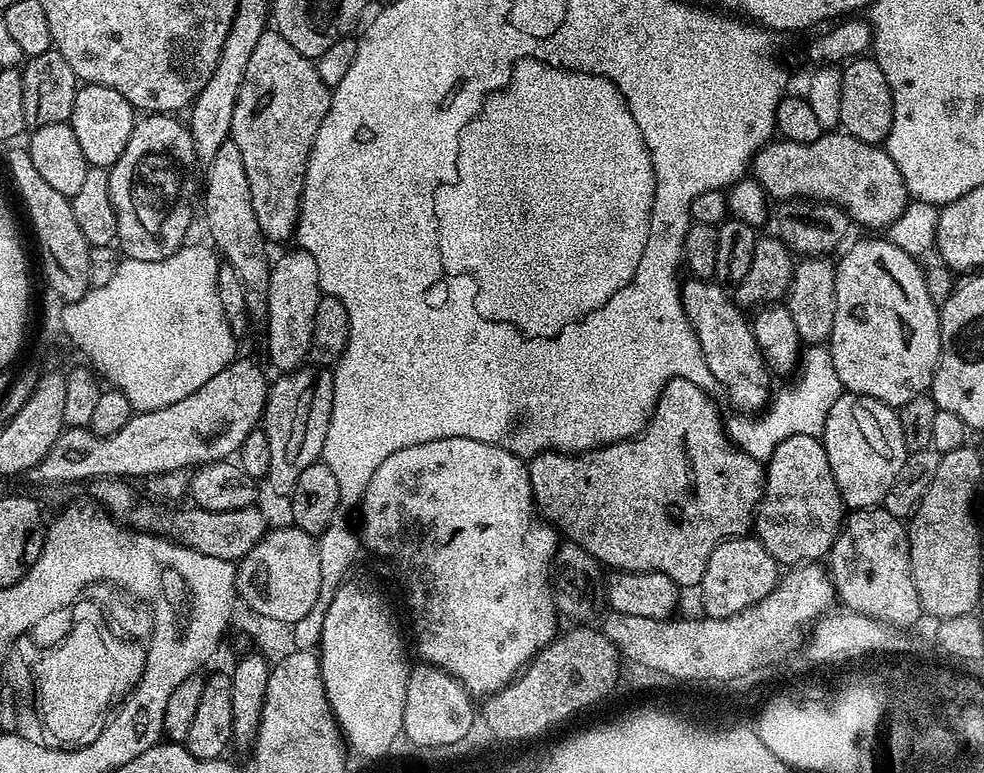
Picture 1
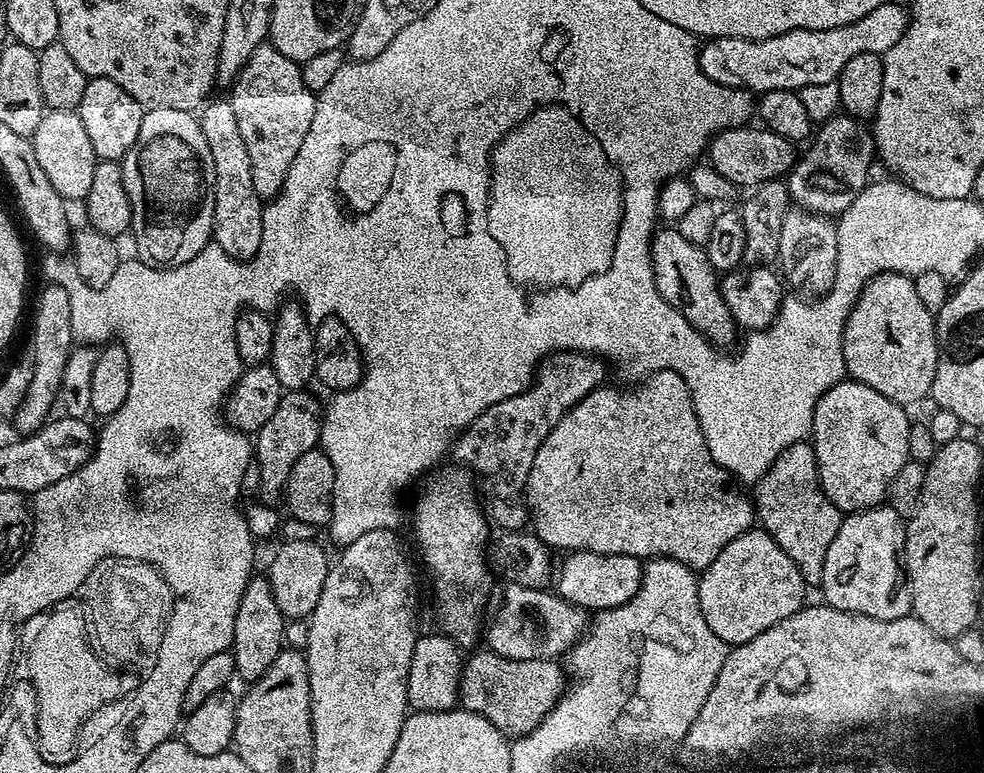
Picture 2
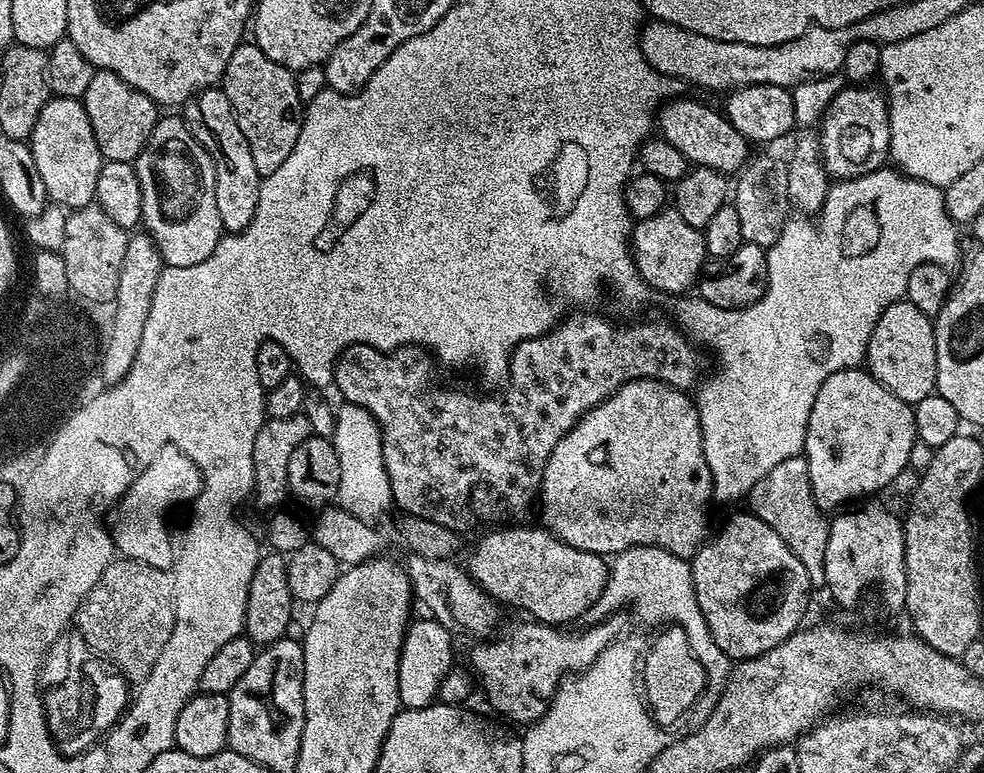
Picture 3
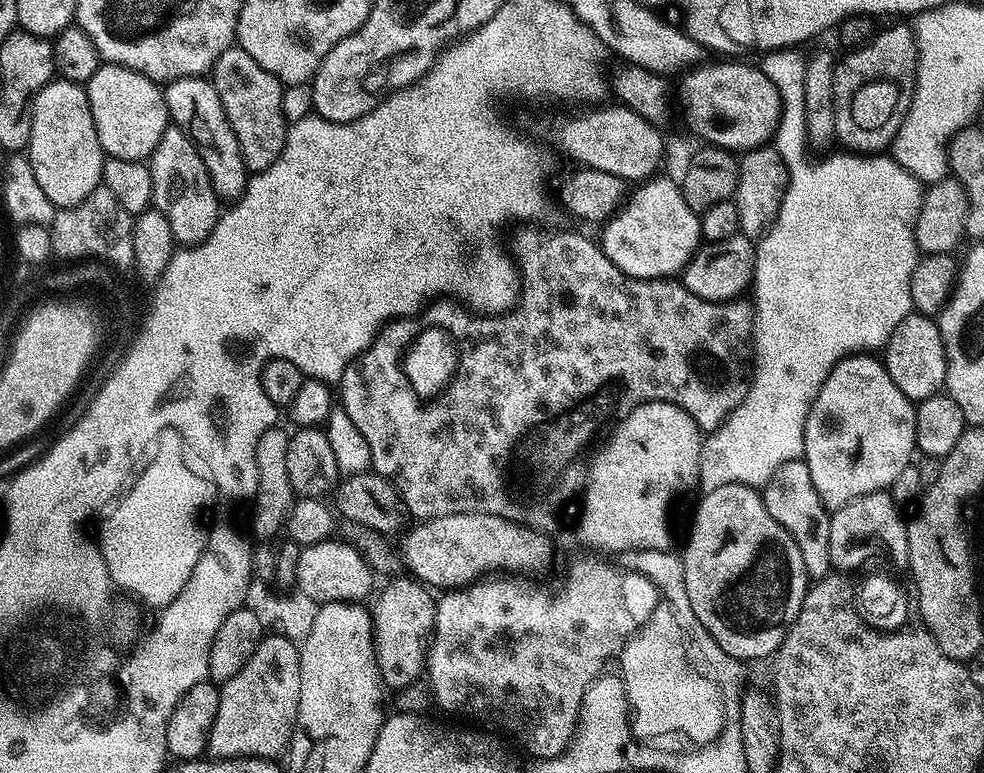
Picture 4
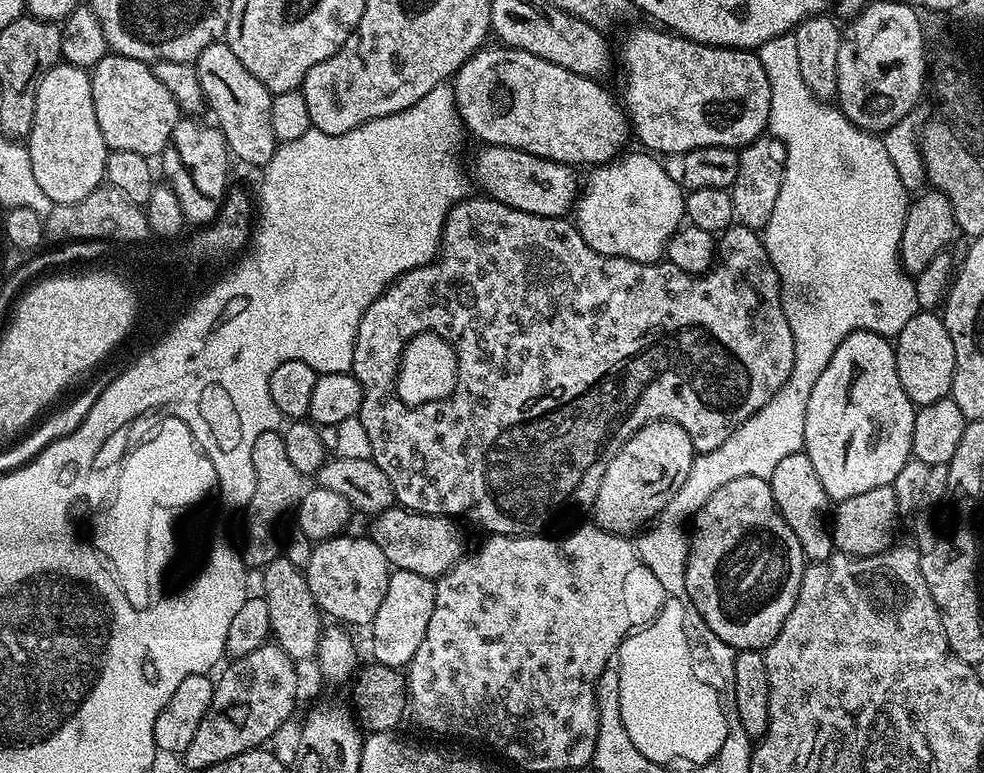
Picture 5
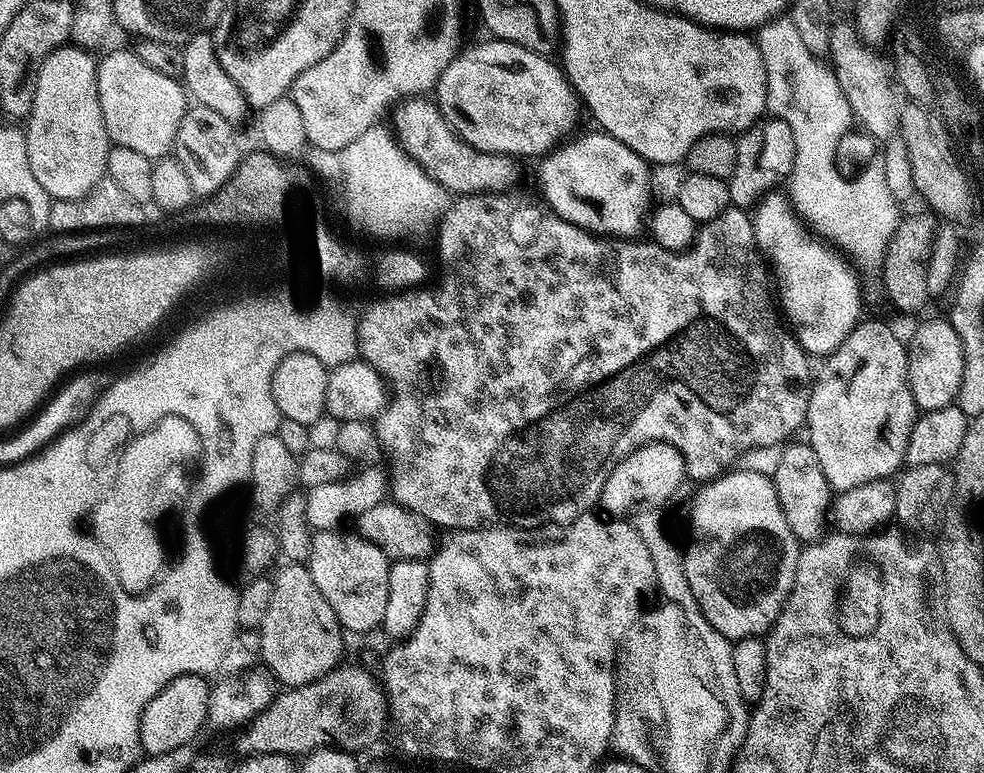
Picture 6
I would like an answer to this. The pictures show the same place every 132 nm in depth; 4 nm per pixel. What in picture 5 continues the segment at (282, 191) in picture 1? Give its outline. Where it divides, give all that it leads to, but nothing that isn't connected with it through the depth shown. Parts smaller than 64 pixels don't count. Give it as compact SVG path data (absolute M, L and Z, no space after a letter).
M213 42L202 50L202 54L194 61L198 82L202 82L202 94L207 107L212 108L225 142L228 143L229 153L236 156L244 164L263 166L268 163L277 150L278 141L274 130L270 127L270 106L273 93L268 91L242 62L238 62L234 50L223 42Z

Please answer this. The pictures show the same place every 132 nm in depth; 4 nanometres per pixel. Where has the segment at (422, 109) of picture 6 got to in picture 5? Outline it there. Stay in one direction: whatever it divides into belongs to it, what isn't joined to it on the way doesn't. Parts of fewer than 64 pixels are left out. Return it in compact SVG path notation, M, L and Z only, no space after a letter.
M484 144L470 164L470 176L481 193L489 200L497 200L514 210L539 216L567 217L573 211L578 195L578 180L571 167L530 154L526 150Z

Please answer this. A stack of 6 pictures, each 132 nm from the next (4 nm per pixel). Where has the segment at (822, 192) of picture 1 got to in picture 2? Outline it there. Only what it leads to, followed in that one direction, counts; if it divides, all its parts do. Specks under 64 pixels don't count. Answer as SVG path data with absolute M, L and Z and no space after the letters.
M752 126L728 128L713 135L706 149L706 156L712 168L718 170L718 174L726 177L733 186L755 186L767 180L781 179L794 163L793 145L766 127L748 127Z

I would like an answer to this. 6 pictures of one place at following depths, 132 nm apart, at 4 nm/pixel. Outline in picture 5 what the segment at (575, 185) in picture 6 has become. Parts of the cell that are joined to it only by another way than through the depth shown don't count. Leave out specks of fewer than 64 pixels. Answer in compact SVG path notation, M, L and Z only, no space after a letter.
M629 151L589 171L592 173L585 184L583 181L576 197L574 223L585 242L598 250L598 254L654 264L667 253L670 238L685 223L686 192L681 181L673 173L672 177L655 155L639 151Z

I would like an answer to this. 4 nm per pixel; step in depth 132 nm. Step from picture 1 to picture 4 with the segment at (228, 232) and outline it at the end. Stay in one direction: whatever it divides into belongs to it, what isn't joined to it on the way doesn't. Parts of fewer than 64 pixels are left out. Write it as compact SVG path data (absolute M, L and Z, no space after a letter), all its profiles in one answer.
M187 76L167 81L164 101L168 107L169 121L181 128L195 144L217 197L224 202L239 201L248 185L250 173L238 146L238 138L230 126L230 118L226 118L226 110L222 110L222 98L218 98L218 90L211 79Z

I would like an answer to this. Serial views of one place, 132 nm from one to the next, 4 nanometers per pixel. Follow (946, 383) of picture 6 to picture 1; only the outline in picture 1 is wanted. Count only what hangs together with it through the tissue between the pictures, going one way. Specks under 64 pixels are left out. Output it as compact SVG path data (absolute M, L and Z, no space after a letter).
M884 238L884 240L860 240L841 260L838 260L836 264L836 309L834 310L834 326L830 337L830 351L834 362L834 370L838 370L840 387L844 392L869 396L882 401L884 404L906 406L911 400L925 395L931 389L938 360L942 357L940 351L940 310L930 298L930 294L926 294L924 268L916 260L919 259L913 253L902 250L888 238Z

